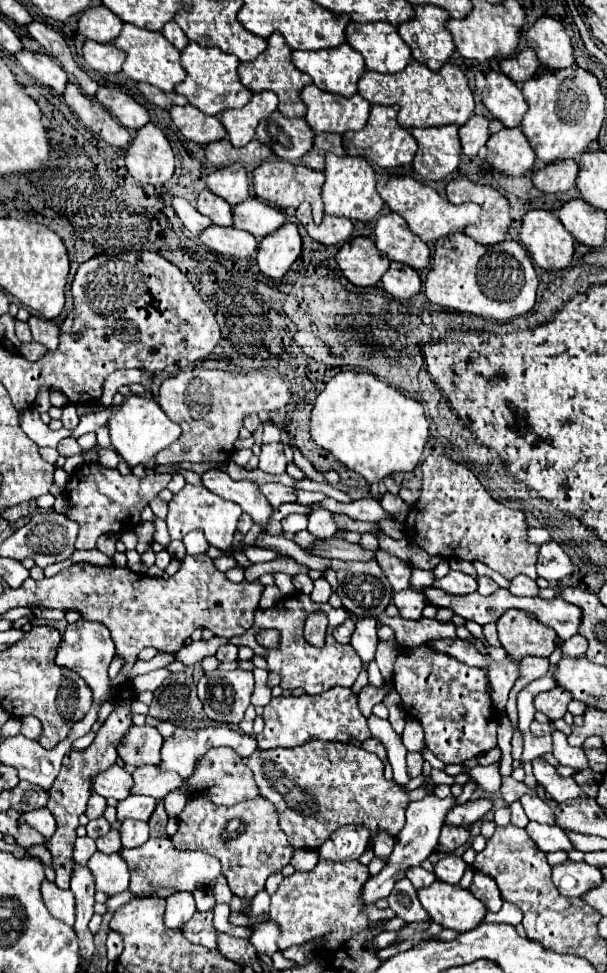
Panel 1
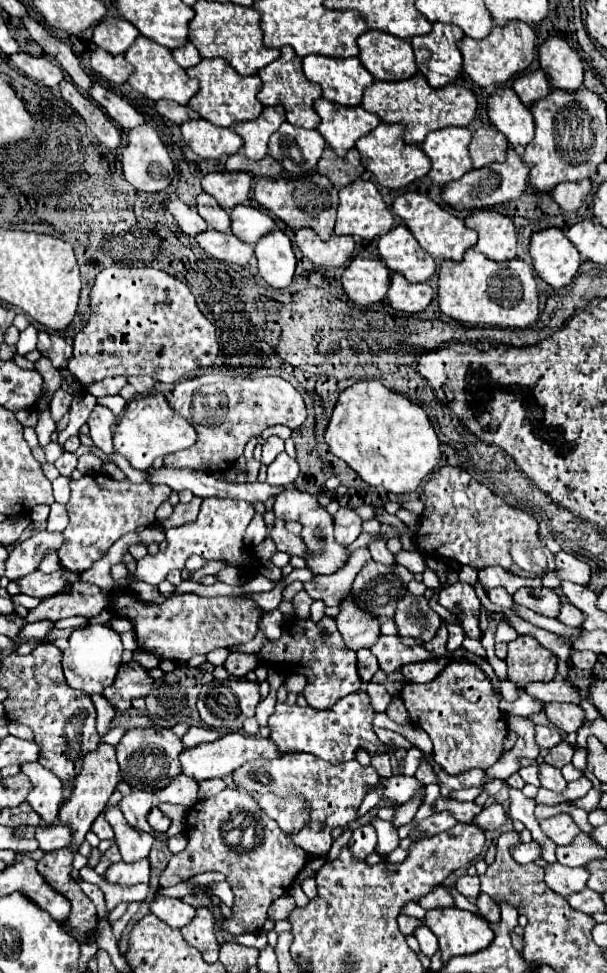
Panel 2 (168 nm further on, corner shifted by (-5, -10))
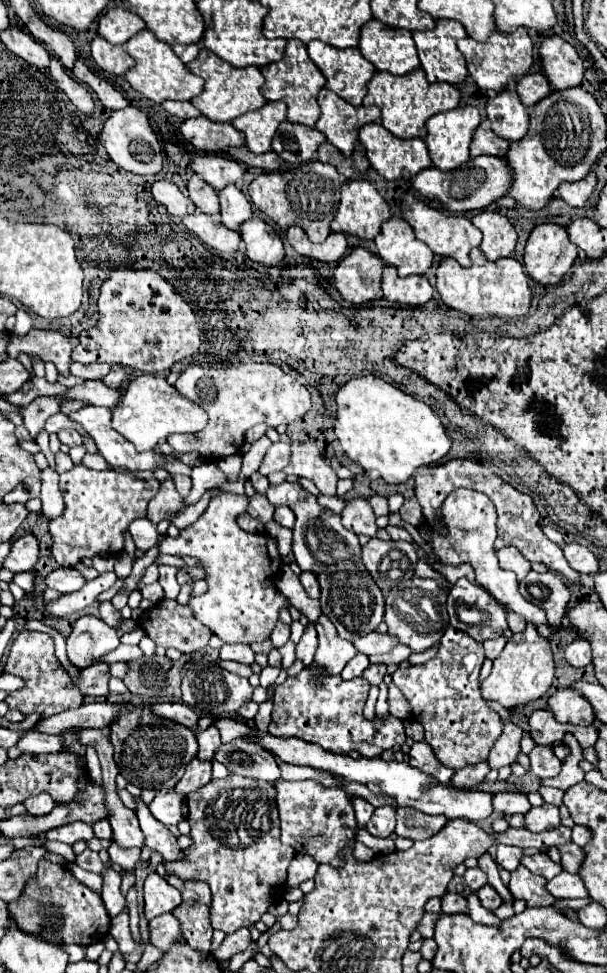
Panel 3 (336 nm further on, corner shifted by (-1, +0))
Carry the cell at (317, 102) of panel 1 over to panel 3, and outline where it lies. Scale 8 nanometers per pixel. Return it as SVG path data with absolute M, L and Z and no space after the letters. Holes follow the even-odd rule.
M322 87L318 93L318 105L320 119L316 123L316 129L322 131L326 139L344 155L352 153L360 127L380 119L378 107L354 107L326 87Z

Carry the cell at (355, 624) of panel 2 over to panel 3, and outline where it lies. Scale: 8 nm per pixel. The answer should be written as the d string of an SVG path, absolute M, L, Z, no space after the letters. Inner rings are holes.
M300 483L270 485L266 497L272 505L286 505L294 511L294 559L302 571L314 571L318 575L322 613L334 623L338 635L356 641L358 637L372 633L384 617L384 597L362 565L358 537L344 529L340 517L330 509L324 509L316 495L308 493Z

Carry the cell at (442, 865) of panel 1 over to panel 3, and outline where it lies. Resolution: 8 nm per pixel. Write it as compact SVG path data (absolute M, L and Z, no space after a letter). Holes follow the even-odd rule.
M480 867L466 869L466 873L464 873L464 881L466 881L466 885L468 885L472 891L478 891L480 887L486 885L486 875L484 875L484 871L482 871Z

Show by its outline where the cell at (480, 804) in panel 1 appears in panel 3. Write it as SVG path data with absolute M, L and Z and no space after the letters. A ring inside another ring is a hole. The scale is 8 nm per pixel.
M496 793L496 795L492 795L492 805L494 805L496 815L526 813L532 807L528 803L526 795L522 795L522 793Z

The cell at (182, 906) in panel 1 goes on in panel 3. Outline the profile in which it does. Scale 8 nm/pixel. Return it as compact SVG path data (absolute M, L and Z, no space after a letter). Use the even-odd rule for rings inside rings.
M150 873L144 881L144 901L146 919L154 919L162 913L174 911L182 903L182 897L180 891L166 879L162 879L158 873Z

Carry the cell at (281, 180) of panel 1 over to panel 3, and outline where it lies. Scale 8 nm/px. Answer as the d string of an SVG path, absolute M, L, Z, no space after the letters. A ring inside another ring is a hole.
M320 161L304 163L286 173L262 173L250 183L250 199L252 203L266 213L280 229L288 229L290 225L300 225L310 241L322 243L330 235L330 223L338 209L340 185L344 183L342 175L330 165Z

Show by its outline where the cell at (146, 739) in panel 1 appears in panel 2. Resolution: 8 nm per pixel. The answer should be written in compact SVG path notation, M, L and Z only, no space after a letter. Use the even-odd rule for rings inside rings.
M148 729L126 731L120 739L120 743L116 745L120 777L132 789L142 789L142 791L162 789L180 775L180 759L178 757L182 751L184 751L184 745L182 745L180 737L176 737L172 731L148 731Z

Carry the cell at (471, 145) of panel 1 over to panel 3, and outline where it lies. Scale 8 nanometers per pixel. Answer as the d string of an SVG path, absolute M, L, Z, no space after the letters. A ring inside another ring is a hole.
M478 127L474 131L472 143L470 143L470 155L478 157L478 155L498 155L504 157L508 153L510 143L502 137L498 137L492 129L482 129Z

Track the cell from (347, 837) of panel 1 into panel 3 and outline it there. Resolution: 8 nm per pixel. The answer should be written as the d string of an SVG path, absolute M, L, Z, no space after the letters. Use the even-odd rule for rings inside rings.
M354 799L352 801L352 805L354 805L354 811L356 811L356 817L358 817L358 825L366 825L368 821L370 821L370 817L372 817L372 813L374 813L374 807L366 801L366 799Z

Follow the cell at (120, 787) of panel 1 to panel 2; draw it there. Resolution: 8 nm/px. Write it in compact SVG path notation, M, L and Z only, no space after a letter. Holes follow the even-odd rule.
M134 789L130 795L122 797L122 801L118 803L118 807L122 809L122 813L126 815L126 821L128 821L132 827L136 827L136 829L152 835L152 837L158 839L158 841L164 841L164 843L168 841L168 835L154 831L154 829L148 825L148 819L146 819L148 813L150 813L150 809L154 807L152 793Z

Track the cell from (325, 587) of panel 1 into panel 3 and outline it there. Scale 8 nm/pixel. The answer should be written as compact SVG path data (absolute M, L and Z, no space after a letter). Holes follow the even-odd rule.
M308 623L308 625L306 625L306 631L304 631L302 639L300 639L300 643L296 645L296 657L298 657L304 665L310 665L310 663L314 661L316 647L318 647L316 629L314 629L314 623Z

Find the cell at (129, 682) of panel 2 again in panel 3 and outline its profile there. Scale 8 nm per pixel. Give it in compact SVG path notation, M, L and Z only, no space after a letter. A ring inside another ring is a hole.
M98 663L80 671L80 681L76 685L84 693L84 697L104 697L108 695L108 681L110 681L110 665Z

